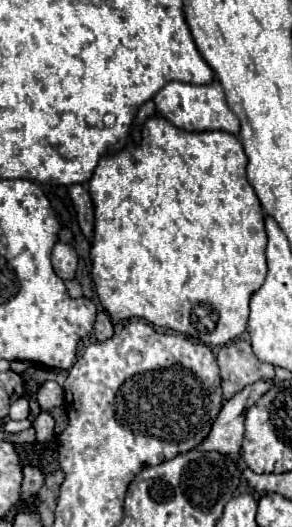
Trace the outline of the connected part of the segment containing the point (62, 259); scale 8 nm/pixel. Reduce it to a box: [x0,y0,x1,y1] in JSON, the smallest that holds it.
[51,242,77,280]

